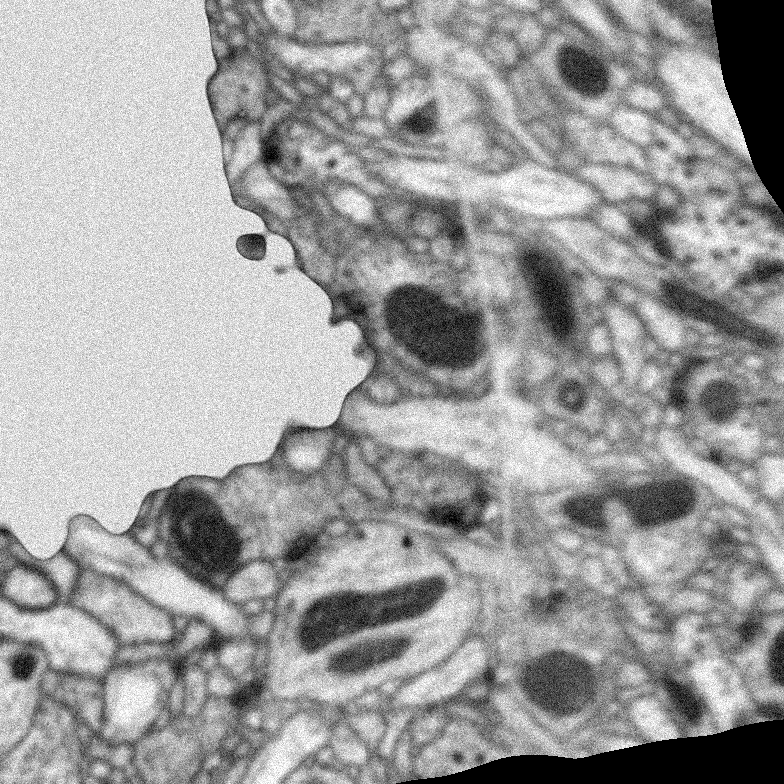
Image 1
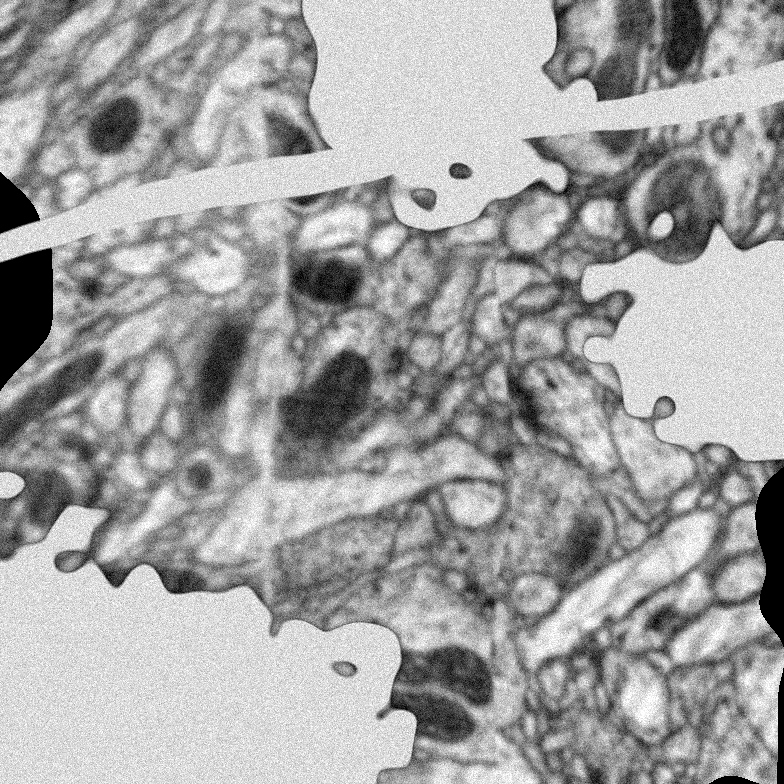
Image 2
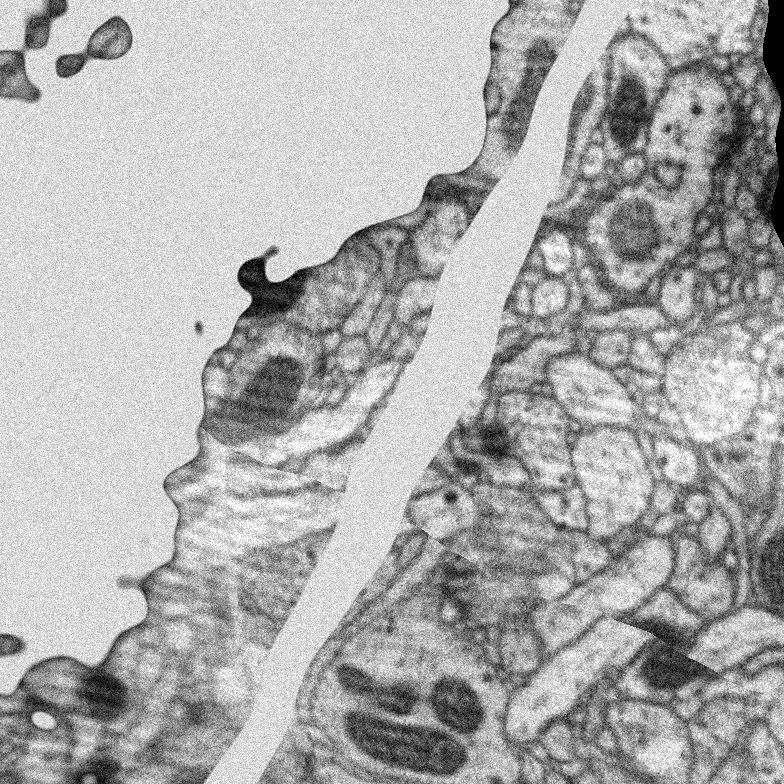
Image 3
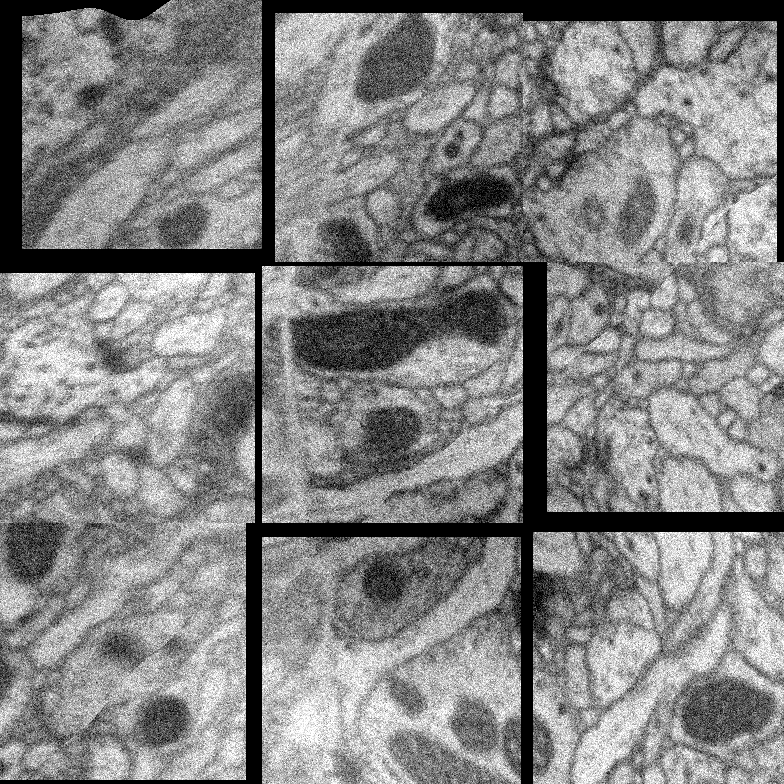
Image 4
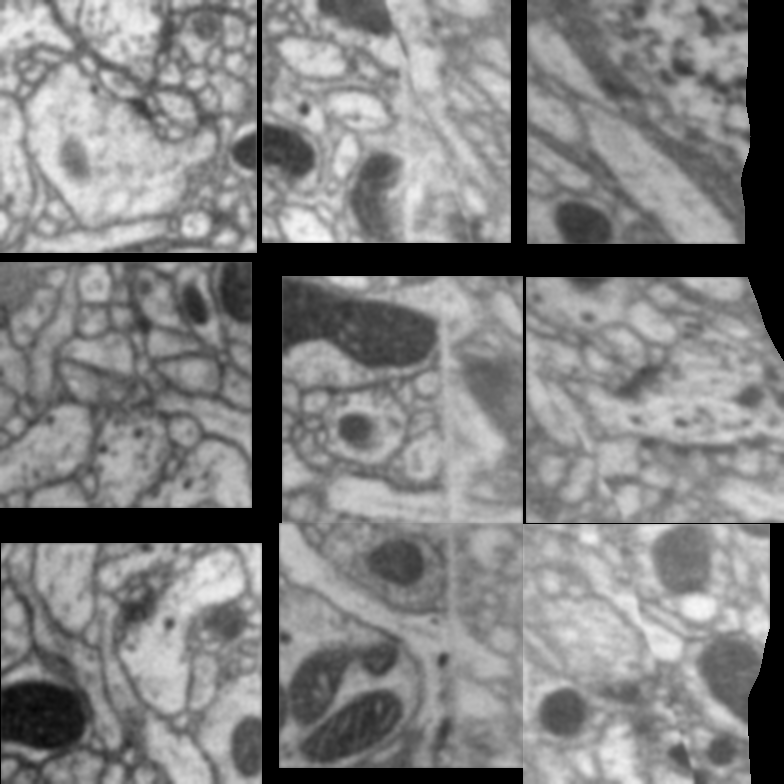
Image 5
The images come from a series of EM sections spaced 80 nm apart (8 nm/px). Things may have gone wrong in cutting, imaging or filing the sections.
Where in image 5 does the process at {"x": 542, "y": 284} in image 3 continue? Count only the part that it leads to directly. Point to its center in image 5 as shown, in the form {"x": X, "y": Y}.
{"x": 92, "y": 321}

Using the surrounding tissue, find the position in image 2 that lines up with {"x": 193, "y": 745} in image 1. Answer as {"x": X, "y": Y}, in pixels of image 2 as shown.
{"x": 593, "y": 756}

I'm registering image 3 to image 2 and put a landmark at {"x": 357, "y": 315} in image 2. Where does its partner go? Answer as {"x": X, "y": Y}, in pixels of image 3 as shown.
{"x": 285, "y": 321}

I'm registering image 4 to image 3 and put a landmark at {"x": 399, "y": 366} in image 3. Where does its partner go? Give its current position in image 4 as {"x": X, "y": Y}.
{"x": 568, "y": 397}

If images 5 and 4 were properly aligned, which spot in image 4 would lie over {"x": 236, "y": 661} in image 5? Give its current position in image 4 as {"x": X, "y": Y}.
{"x": 542, "y": 652}

